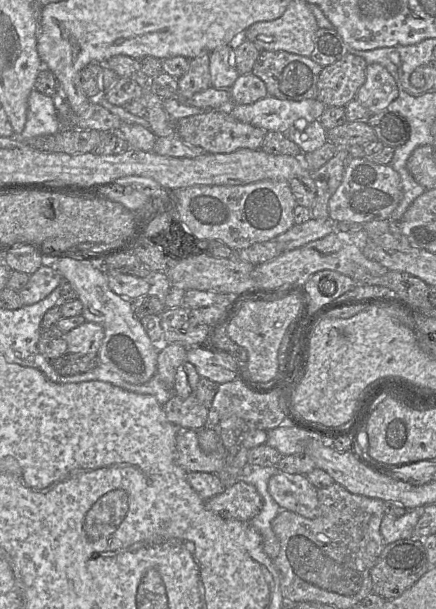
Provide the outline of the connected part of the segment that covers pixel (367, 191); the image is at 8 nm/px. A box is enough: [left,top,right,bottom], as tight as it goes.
[329,158,403,224]

